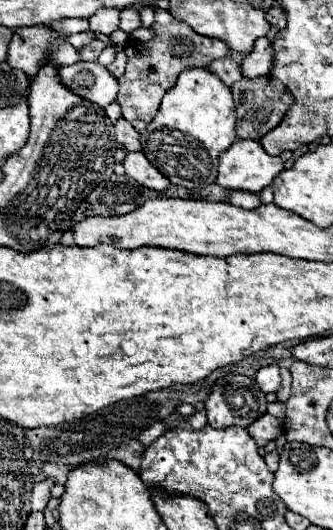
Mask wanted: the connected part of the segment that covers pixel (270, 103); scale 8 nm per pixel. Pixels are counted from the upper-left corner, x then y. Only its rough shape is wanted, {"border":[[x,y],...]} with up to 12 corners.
{"border":[[273,77],[233,87],[237,135],[261,139],[293,105]]}

